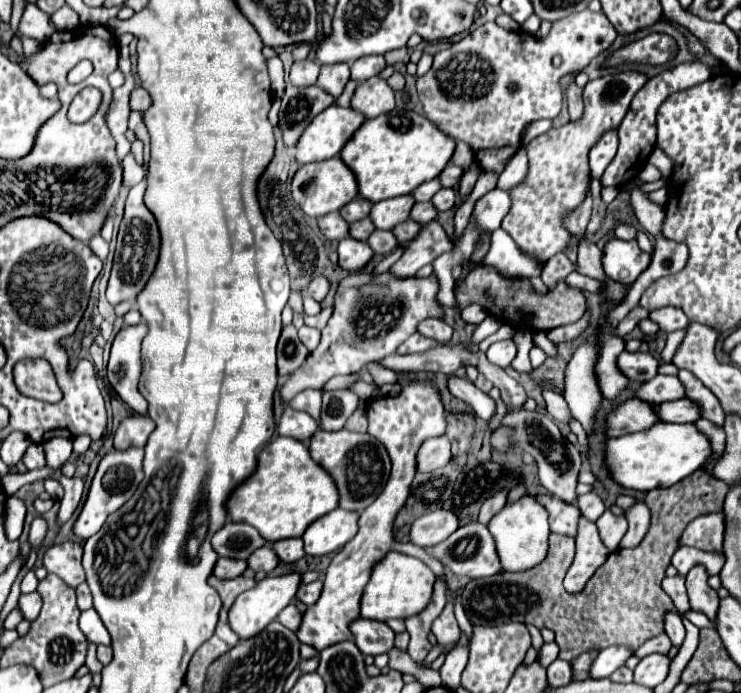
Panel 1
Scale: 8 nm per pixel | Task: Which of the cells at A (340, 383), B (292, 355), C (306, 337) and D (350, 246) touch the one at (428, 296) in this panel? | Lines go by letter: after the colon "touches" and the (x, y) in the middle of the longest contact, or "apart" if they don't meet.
A: touches (336, 376)
B: touches (299, 367)
C: touches (318, 342)
D: touches (358, 270)

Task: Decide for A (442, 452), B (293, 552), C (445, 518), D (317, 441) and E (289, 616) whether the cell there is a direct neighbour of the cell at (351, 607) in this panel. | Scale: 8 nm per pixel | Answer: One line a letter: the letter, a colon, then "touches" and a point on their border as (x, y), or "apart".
A: touches (420, 446)
B: apart
C: touches (417, 545)
D: touches (390, 470)
E: touches (300, 622)

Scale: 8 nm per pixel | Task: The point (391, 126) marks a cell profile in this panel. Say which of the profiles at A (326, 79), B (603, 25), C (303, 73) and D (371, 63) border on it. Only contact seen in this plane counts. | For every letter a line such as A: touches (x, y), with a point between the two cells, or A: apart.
A: apart
B: touches (437, 127)
C: apart
D: apart

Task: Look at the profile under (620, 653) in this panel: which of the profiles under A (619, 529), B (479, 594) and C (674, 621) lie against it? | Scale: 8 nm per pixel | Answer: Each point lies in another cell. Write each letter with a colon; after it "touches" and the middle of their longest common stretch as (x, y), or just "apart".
A: apart
B: touches (618, 645)
C: apart

